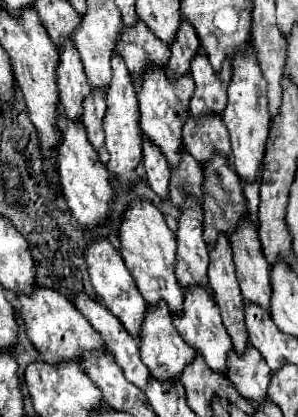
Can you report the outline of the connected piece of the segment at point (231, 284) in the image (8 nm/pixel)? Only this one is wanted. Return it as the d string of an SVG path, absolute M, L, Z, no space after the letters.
M220 240L216 248L210 248L210 290L220 308L226 332L234 342L236 354L244 354L248 348L248 330L244 324L244 298L238 288L232 248L228 240Z

